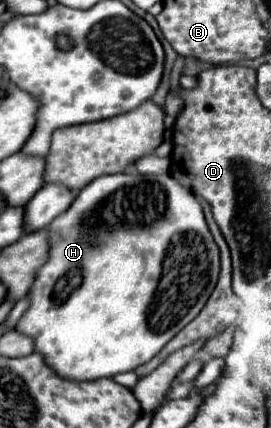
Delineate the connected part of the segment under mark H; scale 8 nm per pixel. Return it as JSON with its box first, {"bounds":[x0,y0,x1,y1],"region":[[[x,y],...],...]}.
{"bounds":[16,173,220,381],"region":[[[120,173],[120,175],[102,175],[88,183],[72,201],[68,211],[58,215],[52,225],[48,227],[48,261],[38,269],[36,279],[28,291],[30,305],[22,319],[16,325],[16,331],[26,333],[34,339],[34,353],[42,353],[44,361],[50,369],[56,371],[56,375],[76,381],[96,381],[102,377],[114,377],[118,373],[134,371],[136,367],[148,363],[156,353],[162,351],[162,347],[178,333],[182,331],[206,305],[212,289],[216,287],[218,273],[220,273],[220,253],[218,247],[208,231],[208,225],[204,221],[204,213],[196,197],[186,191],[186,187],[174,183],[170,175],[140,175],[140,173]]]}

